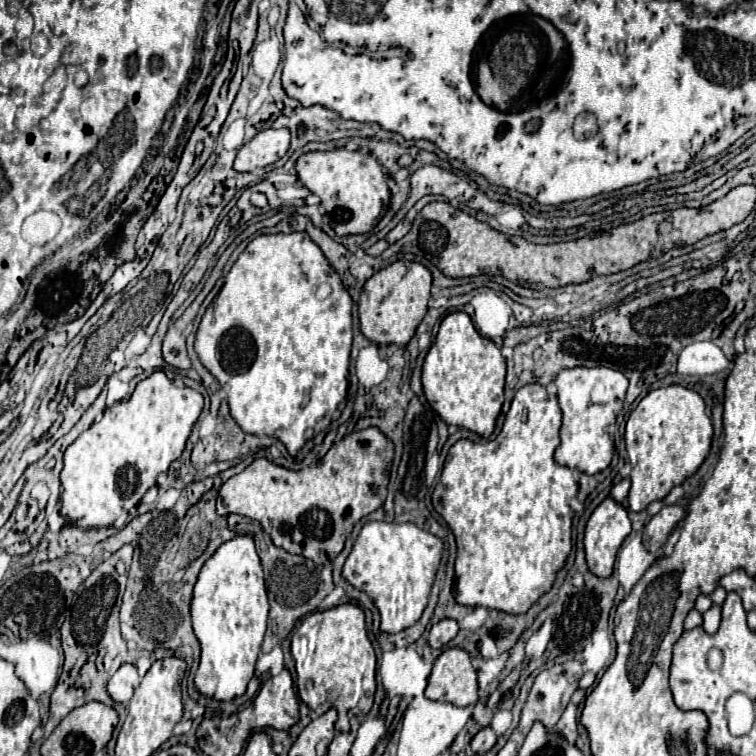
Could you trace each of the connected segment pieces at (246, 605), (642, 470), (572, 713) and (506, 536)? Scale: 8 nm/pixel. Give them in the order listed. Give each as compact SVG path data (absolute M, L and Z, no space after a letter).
M251 535L225 541L201 567L191 599L193 633L201 645L195 689L217 701L241 697L253 677L255 661L267 627L267 589L259 555Z
M669 385L647 393L631 411L625 427L625 443L633 467L627 495L629 509L643 511L649 503L661 501L675 483L683 483L693 475L709 453L711 437L711 419L705 415L705 403L695 391L683 385Z
M569 703L569 707L563 711L559 723L557 723L557 731L573 745L579 737L579 731L577 731L577 707L573 703Z
M525 385L521 387L513 401L511 407L505 415L501 433L493 440L487 440L487 443L473 443L469 439L461 439L457 441L447 457L445 457L445 467L443 473L439 477L439 483L431 495L431 503L435 507L435 511L445 519L445 523L449 525L449 529L455 535L457 541L457 559L455 559L455 599L461 605L479 605L479 607L487 607L487 609L499 609L505 613L525 613L533 603L537 603L541 599L541 595L545 591L551 589L557 573L563 569L569 553L571 553L571 523L573 523L573 511L569 507L569 501L577 495L577 481L573 477L573 471L567 467L561 467L555 463L553 459L553 451L557 447L557 439L559 439L559 427L561 427L561 409L557 405L557 397L553 393L547 393L547 389L543 385Z

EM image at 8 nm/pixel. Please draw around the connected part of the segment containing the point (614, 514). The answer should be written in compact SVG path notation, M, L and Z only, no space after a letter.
M607 497L591 513L585 527L585 553L589 571L599 577L609 577L615 555L623 539L631 533L631 521L623 503Z

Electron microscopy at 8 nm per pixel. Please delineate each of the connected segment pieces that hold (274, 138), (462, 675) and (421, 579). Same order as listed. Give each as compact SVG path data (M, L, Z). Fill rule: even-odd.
M265 129L265 131L259 131L251 141L247 141L241 151L237 153L237 159L235 159L235 169L237 171L253 171L255 167L267 167L267 165L273 165L275 161L279 161L287 151L289 151L289 129Z
M455 647L443 651L435 659L425 697L433 701L447 701L457 707L477 703L477 673L467 651Z
M369 521L363 525L343 565L343 579L367 593L381 613L381 631L399 633L421 617L441 563L443 543L413 523Z

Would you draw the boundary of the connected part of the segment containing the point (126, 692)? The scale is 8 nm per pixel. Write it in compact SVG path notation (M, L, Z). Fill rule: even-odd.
M121 665L119 671L109 679L107 693L115 703L127 703L133 697L133 691L139 687L139 673L135 665Z

